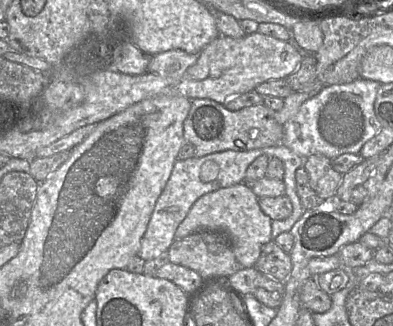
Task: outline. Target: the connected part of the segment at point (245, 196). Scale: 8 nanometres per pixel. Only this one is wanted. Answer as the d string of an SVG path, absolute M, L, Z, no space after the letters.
M238 183L200 197L176 230L175 240L203 230L223 234L242 267L252 268L256 266L263 245L272 240L272 219L262 211L259 197L250 186Z

